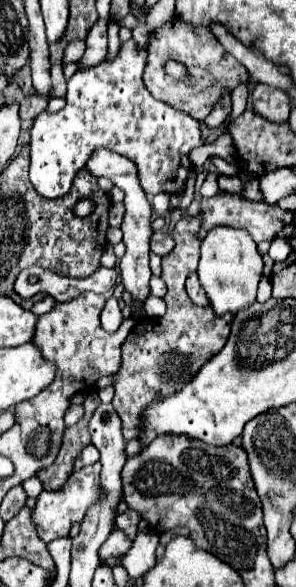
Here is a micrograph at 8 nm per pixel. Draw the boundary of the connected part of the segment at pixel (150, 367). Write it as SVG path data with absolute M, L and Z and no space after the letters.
M183 216L177 222L171 232L175 248L163 256L161 278L167 284L167 312L163 318L141 318L121 346L121 368L113 374L113 408L121 416L125 442L137 438L137 424L141 424L141 410L145 404L151 404L157 396L173 396L173 392L177 392L181 384L193 380L193 374L197 374L227 342L233 314L217 318L211 306L195 306L185 292L185 280L199 262L199 230L201 216Z

